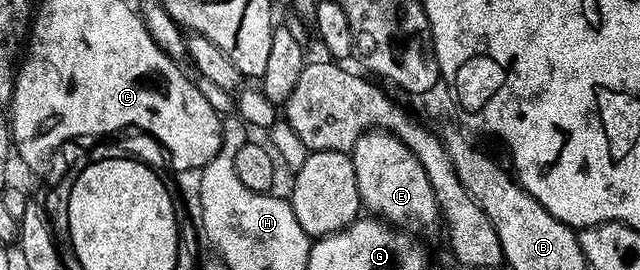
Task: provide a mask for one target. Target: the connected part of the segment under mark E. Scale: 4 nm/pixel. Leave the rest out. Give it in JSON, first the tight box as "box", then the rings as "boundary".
{"box":[350,130,440,230],"boundary":[[[367,130],[354,144],[350,157],[358,180],[360,204],[369,215],[396,228],[421,226],[428,230],[435,222],[437,225],[440,205],[436,202],[430,176],[426,176],[426,168],[418,164],[418,156],[414,156],[402,140],[387,130]]]}

